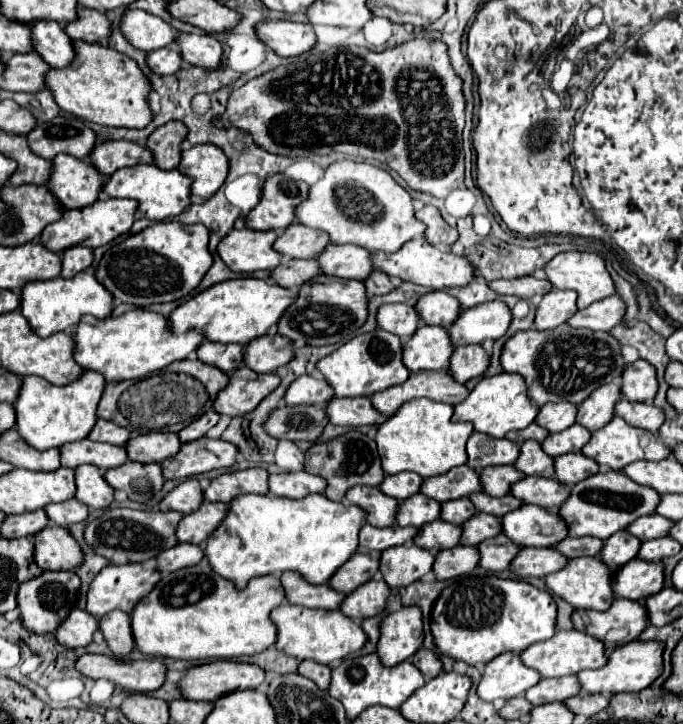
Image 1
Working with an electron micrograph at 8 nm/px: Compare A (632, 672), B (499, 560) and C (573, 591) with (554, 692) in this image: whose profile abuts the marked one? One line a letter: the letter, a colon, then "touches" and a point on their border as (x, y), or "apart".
A: touches (579, 683)
B: apart
C: apart

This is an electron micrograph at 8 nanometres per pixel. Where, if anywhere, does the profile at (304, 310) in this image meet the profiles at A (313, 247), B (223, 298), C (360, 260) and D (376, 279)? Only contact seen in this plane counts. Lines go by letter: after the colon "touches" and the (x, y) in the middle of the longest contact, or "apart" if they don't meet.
A: apart
B: touches (286, 308)
C: touches (342, 278)
D: touches (365, 288)

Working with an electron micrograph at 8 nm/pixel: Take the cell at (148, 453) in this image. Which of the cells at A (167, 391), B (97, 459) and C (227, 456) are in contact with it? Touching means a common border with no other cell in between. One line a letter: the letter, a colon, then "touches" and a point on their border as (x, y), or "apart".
A: touches (148, 430)
B: touches (126, 452)
C: touches (173, 455)

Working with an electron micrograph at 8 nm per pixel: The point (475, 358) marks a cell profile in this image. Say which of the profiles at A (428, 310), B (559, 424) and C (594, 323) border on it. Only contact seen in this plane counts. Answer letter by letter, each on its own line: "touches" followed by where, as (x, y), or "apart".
A: apart
B: apart
C: apart

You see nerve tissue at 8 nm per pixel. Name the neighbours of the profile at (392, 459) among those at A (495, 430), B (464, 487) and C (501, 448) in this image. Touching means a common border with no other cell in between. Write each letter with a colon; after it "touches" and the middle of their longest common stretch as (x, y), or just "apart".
A: touches (462, 420)
B: touches (446, 472)
C: touches (465, 448)

